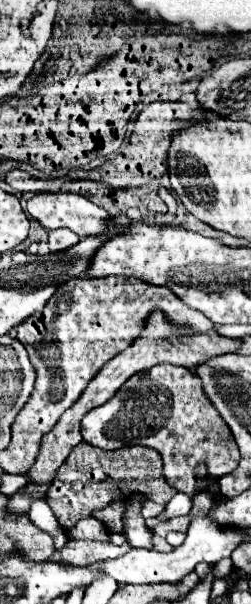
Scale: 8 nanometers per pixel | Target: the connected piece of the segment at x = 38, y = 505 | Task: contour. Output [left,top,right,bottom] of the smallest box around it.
[29,499,67,550]

